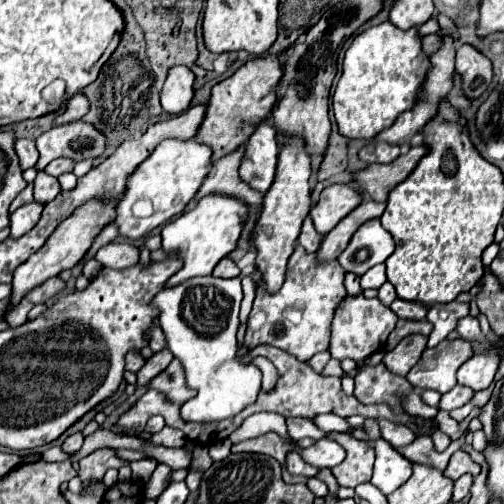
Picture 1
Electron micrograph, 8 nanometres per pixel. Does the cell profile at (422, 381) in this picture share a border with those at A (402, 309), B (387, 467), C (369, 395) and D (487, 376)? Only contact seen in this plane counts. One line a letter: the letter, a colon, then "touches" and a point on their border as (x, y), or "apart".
A: apart
B: apart
C: touches (410, 383)
D: touches (459, 367)

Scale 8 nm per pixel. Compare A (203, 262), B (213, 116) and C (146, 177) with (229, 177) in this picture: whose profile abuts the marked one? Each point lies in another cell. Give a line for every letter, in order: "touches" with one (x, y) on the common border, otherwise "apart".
A: touches (214, 193)
B: touches (229, 152)
C: touches (203, 181)

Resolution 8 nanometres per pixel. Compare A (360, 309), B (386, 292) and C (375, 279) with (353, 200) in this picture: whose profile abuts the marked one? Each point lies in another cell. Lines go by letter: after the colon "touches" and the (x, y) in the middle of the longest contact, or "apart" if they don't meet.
A: apart
B: apart
C: apart

